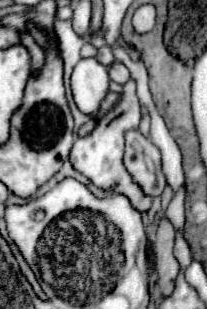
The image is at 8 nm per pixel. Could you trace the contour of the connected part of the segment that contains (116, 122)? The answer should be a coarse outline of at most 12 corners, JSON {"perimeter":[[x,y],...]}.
{"perimeter":[[135,81],[121,101],[77,137],[71,163],[97,187],[115,185],[135,209],[151,197],[123,165],[125,133],[139,129]]}

